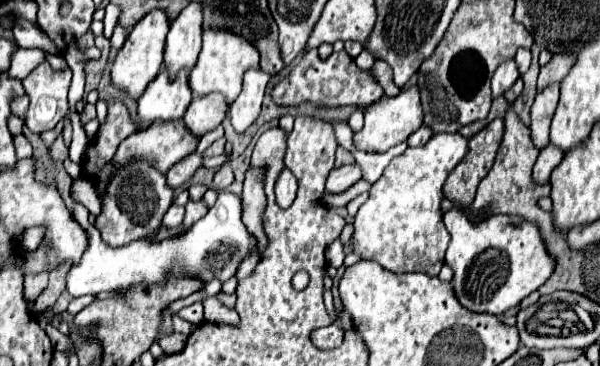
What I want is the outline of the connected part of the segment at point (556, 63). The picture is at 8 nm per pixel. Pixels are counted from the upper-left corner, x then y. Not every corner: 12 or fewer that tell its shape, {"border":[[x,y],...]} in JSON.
{"border":[[555,54],[541,68],[537,92],[561,82],[575,64],[575,54]]}

